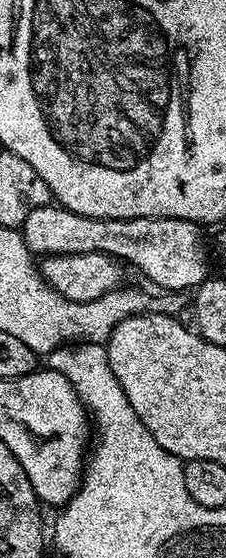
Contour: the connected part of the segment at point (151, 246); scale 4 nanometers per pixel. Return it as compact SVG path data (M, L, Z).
M49 204L33 208L20 231L33 255L109 254L138 268L158 289L168 292L195 289L210 274L203 231L186 219L92 219L76 215L62 205Z

